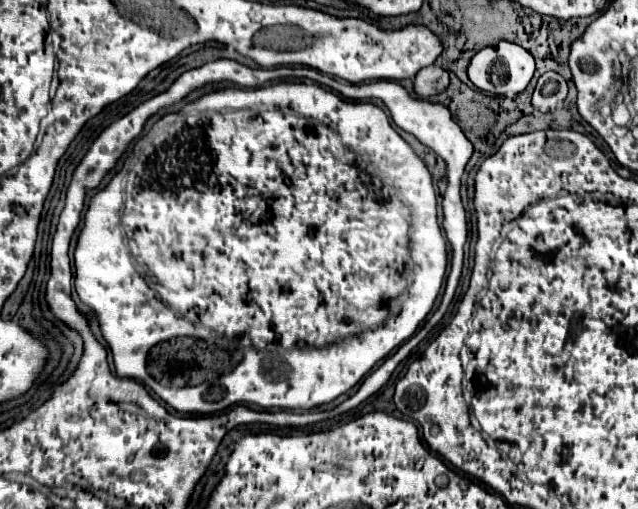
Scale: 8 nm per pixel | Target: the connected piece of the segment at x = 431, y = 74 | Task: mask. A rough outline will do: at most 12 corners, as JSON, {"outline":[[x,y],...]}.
{"outline":[[437,65],[415,75],[421,99],[445,91],[449,73]]}

